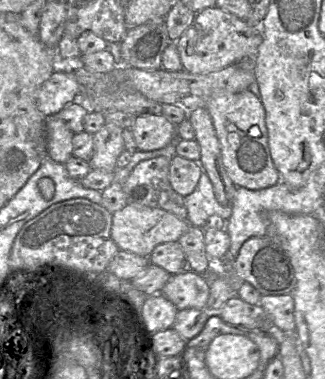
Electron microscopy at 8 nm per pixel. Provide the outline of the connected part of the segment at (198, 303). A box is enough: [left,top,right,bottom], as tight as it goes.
[160,269,209,310]

